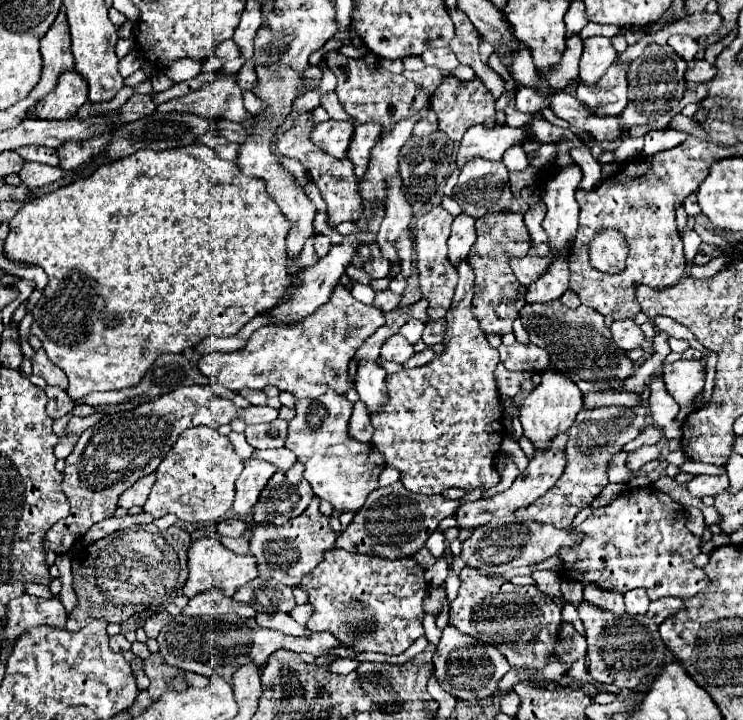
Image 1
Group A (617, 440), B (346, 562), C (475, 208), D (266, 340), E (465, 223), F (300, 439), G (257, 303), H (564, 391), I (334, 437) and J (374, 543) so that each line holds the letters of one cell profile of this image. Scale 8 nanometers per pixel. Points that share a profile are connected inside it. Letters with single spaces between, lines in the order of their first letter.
A
B
C
D
E
F I
G
H
J

